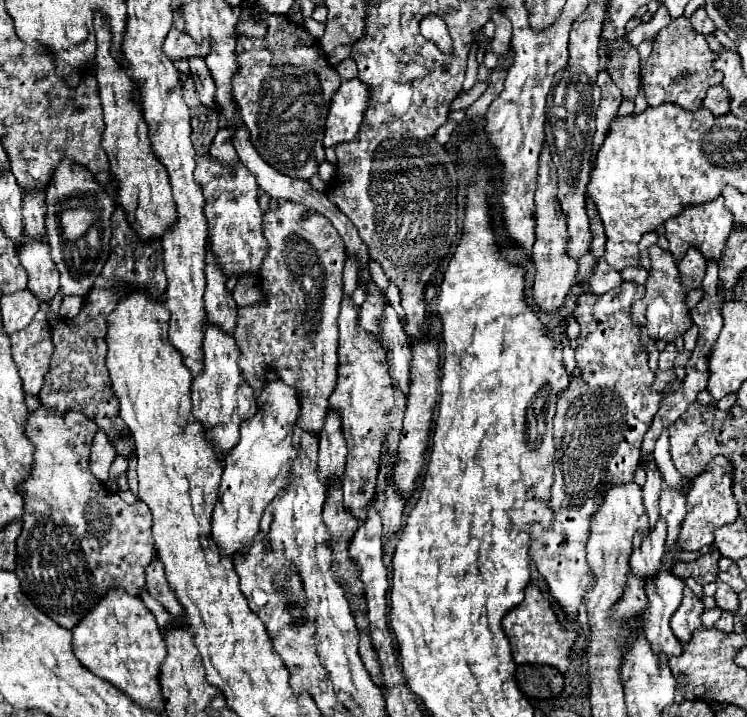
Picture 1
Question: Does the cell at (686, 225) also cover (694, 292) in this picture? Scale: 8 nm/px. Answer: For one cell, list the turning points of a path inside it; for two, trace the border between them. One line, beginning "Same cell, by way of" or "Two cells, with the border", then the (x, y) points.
Two cells, with the border (677, 262), (680, 262), (681, 258), (684, 258), (684, 255), (688, 252), (688, 249), (691, 248), (700, 251), (700, 253), (706, 258), (707, 262)

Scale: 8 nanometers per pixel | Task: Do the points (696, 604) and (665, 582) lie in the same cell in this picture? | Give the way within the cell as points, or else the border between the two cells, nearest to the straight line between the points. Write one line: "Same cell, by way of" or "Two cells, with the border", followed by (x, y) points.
Two cells, with the border (683, 644), (676, 639), (670, 627), (670, 621), (672, 615), (680, 606), (685, 586)

